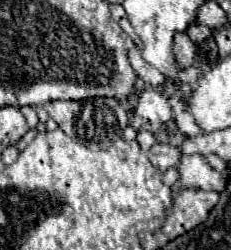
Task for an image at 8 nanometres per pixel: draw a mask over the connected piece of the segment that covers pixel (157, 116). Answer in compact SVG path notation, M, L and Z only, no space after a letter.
M145 90L139 94L139 104L135 108L135 114L149 120L151 124L167 124L173 120L173 110L167 98L155 90Z

